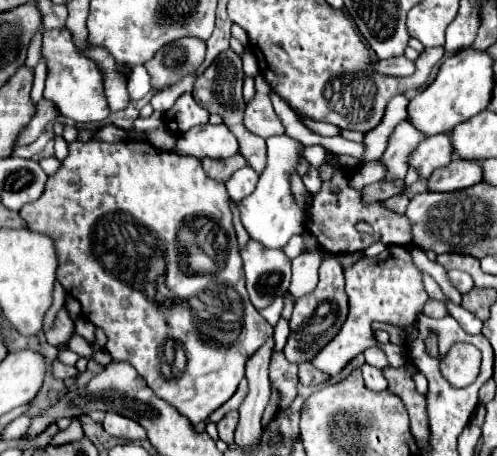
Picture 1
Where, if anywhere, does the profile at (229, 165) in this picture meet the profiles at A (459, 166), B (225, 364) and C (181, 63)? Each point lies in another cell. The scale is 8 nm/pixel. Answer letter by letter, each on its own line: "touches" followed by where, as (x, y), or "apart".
A: apart
B: touches (209, 175)
C: apart

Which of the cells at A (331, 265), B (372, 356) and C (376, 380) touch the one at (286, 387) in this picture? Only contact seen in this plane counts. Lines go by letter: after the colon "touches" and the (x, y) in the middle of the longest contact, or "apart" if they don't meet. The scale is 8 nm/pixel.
A: touches (288, 359)
B: apart
C: apart

